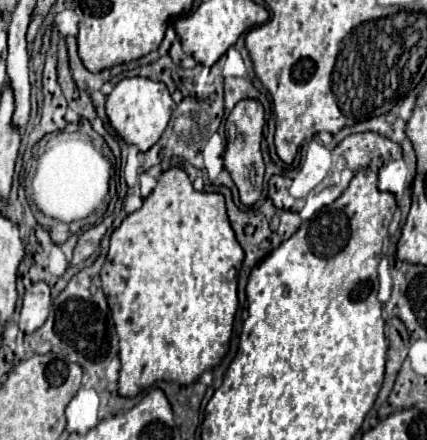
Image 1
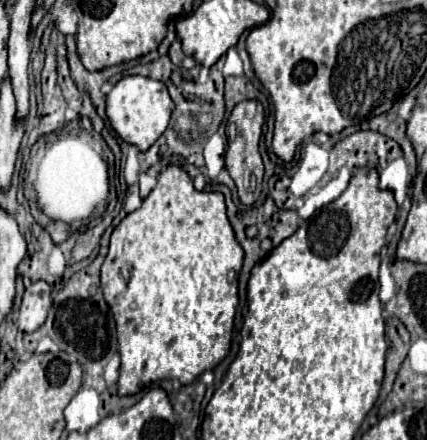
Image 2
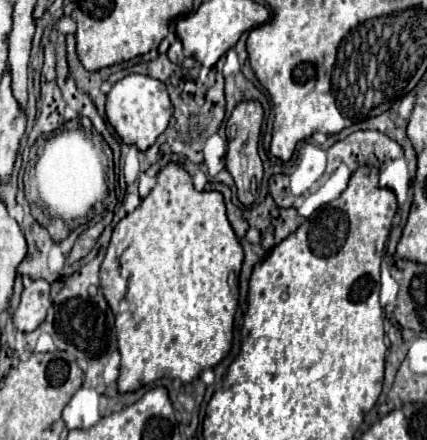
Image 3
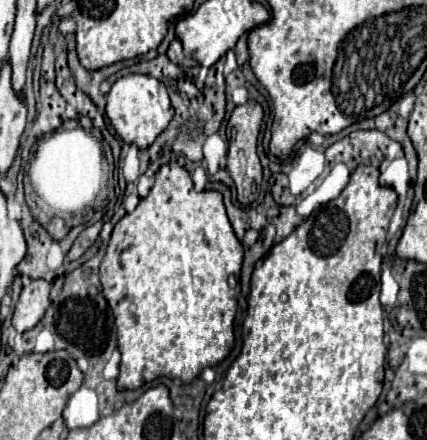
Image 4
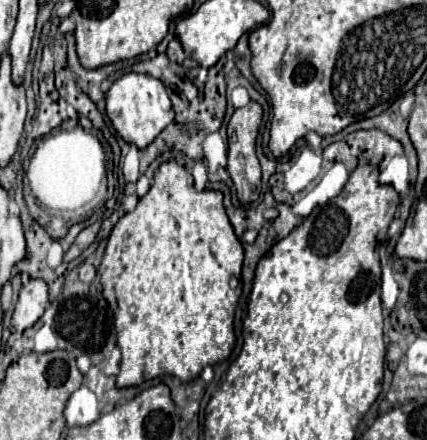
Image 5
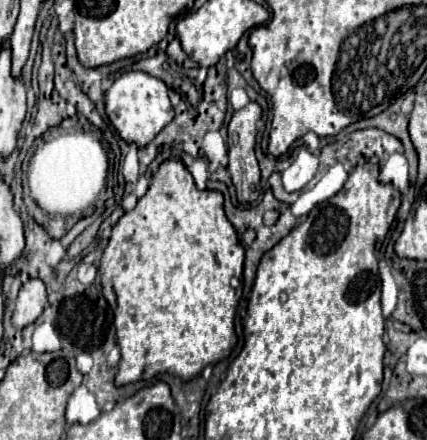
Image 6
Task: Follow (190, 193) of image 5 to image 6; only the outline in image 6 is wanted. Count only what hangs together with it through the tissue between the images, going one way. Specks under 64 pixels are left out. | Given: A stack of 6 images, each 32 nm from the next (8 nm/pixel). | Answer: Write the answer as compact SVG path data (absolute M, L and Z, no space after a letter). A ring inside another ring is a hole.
M172 158L162 162L136 208L126 212L112 228L100 262L102 292L114 312L118 346L122 350L116 384L122 386L162 372L190 380L198 376L204 366L226 358L236 346L234 316L238 296L230 280L242 278L242 268L244 248L224 214L222 194L216 190L198 190L192 174L180 160Z

